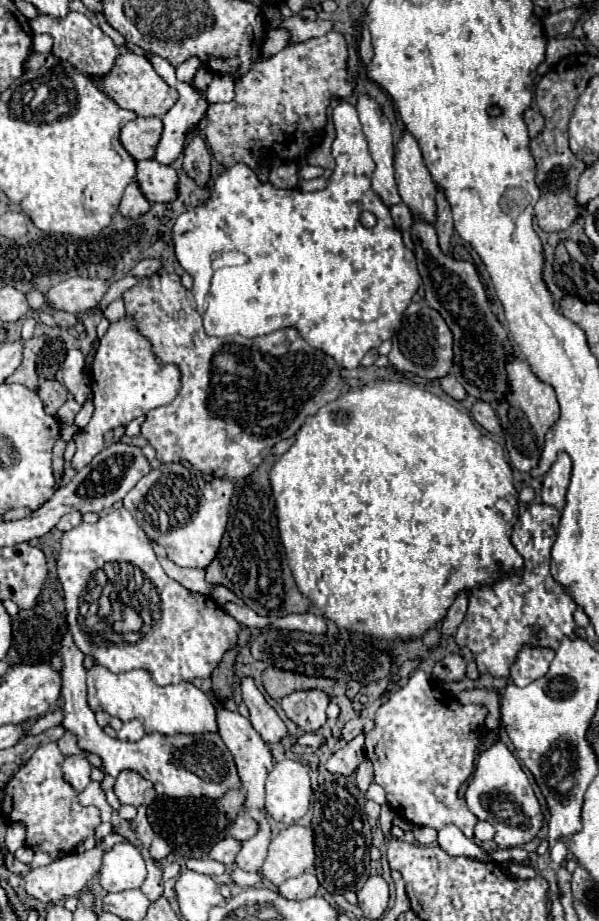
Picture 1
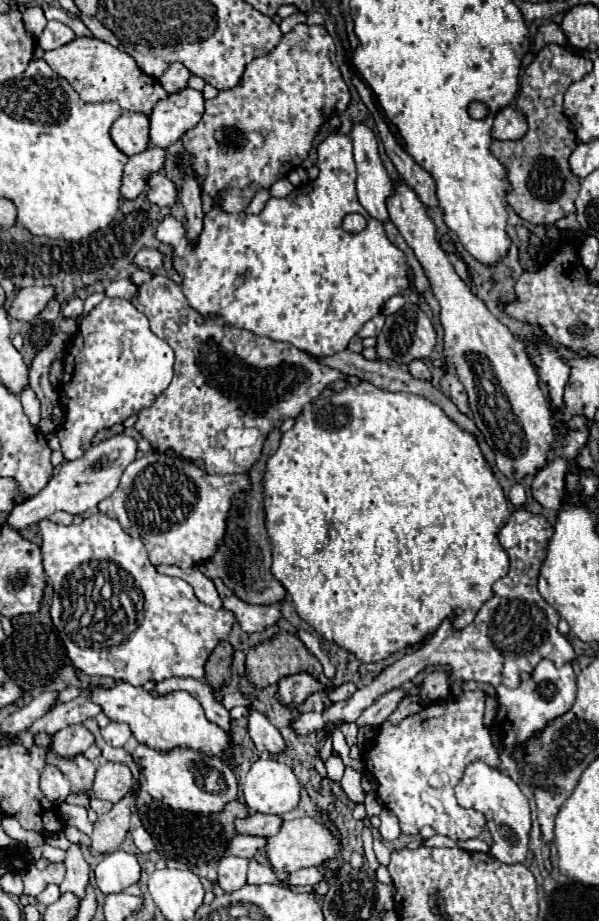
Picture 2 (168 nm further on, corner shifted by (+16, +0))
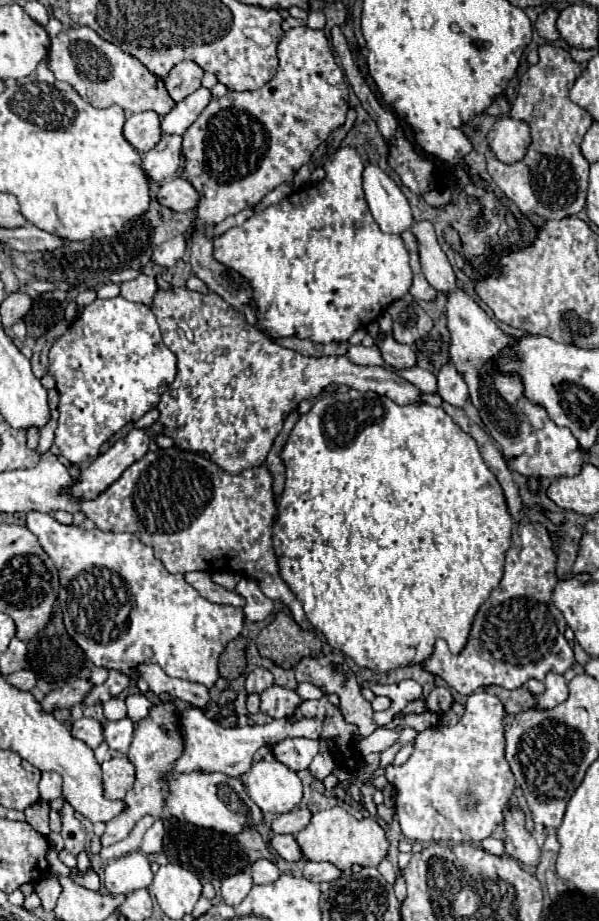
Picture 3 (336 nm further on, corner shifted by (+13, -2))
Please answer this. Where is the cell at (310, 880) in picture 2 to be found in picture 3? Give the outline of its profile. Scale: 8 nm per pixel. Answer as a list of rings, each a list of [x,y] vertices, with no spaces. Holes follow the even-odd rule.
[[[305,862],[305,868],[303,868],[303,878],[311,880],[311,882],[333,882],[341,872],[331,866],[329,862]]]

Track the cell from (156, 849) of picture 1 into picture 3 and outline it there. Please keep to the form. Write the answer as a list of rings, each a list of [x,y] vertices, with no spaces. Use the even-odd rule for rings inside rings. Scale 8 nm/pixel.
[[[155,820],[155,824],[143,836],[141,852],[143,854],[159,854],[161,852],[161,846],[163,846],[163,836],[165,836],[163,822],[161,820]]]

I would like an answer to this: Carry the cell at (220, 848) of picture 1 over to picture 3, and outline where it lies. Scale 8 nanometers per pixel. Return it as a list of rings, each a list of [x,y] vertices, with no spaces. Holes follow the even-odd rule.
[[[273,836],[271,838],[271,848],[275,850],[277,856],[281,856],[287,862],[301,860],[299,846],[295,846],[295,838],[293,836]]]

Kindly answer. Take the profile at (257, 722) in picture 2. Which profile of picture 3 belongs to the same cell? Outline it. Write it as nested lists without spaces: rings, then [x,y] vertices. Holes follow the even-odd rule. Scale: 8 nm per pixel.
[[[287,738],[273,744],[273,756],[295,772],[305,770],[317,752],[319,752],[317,740],[309,738]]]

